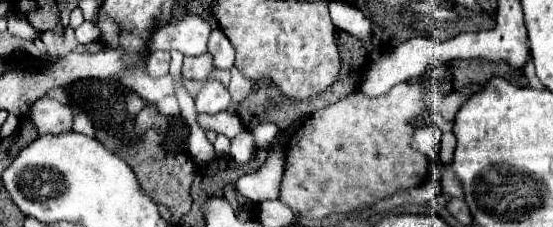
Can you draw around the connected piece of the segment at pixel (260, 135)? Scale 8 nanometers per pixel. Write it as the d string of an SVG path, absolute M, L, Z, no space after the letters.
M263 122L263 124L255 126L253 128L253 136L255 136L257 148L267 148L273 142L273 138L277 136L277 132L279 132L279 128L273 122Z

